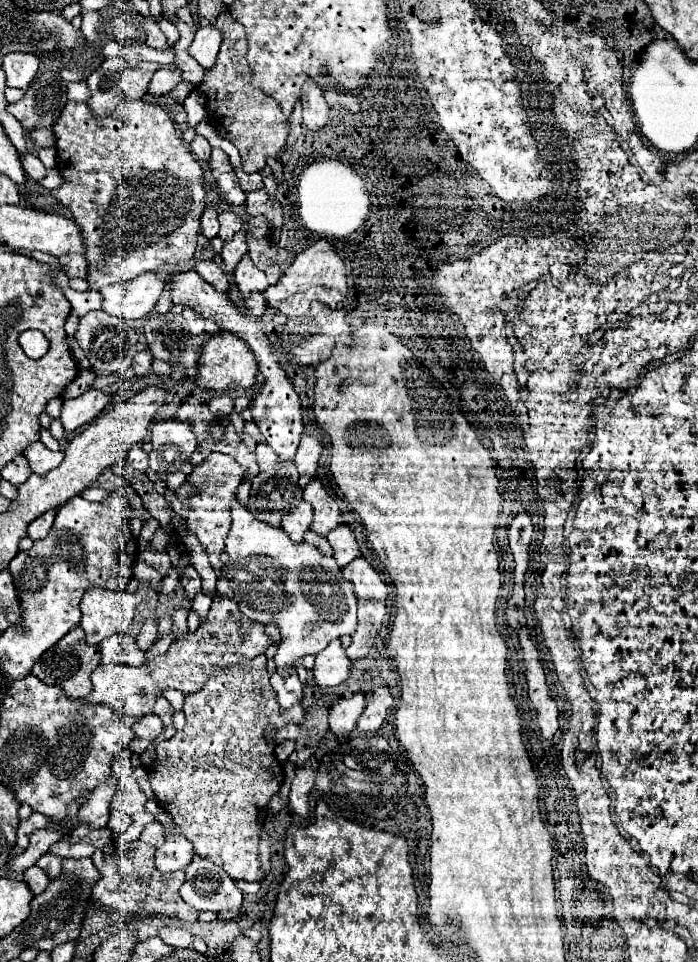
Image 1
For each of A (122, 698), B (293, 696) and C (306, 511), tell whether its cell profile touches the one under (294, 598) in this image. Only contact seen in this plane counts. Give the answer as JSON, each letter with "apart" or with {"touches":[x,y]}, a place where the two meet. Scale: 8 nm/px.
{"A":{"touches":[240,610]},"B":{"touches":[285,675]},"C":{"touches":[289,536]}}

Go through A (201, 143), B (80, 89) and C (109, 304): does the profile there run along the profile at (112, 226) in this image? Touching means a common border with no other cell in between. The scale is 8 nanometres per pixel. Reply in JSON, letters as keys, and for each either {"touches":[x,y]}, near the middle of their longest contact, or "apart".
{"A":{"touches":[195,155]},"B":{"touches":[75,100]},"C":{"touches":[128,280]}}

